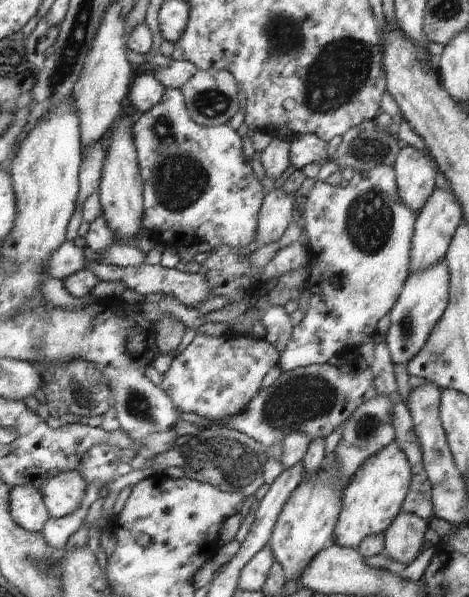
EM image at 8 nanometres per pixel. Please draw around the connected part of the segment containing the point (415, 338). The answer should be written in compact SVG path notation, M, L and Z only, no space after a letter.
M445 258L440 259L436 264L428 266L428 268L418 269L405 280L396 304L390 309L391 323L385 335L393 364L406 364L424 346L434 325L442 318L446 310L449 298L449 282L450 271Z

